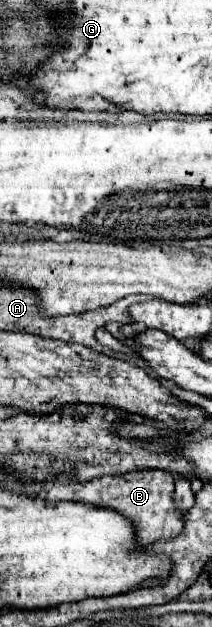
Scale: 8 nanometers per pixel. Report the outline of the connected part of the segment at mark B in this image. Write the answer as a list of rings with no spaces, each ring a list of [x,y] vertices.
[[[137,470],[119,476],[101,476],[89,482],[73,482],[69,476],[59,476],[47,490],[47,502],[85,502],[97,508],[109,508],[121,512],[125,518],[133,520],[137,550],[159,542],[173,540],[183,530],[183,514],[175,510],[173,498],[173,476],[163,470]]]

